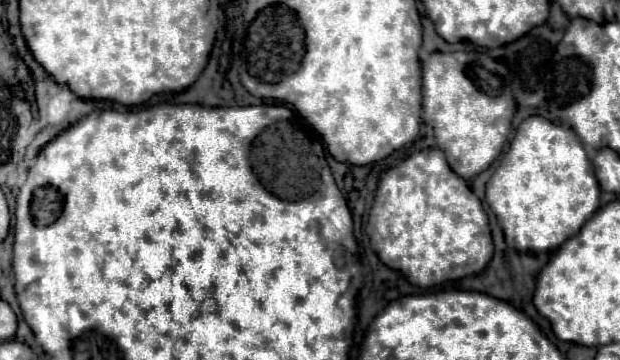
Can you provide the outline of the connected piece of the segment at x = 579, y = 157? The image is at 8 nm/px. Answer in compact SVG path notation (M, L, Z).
M528 116L520 122L508 152L486 184L486 202L496 214L510 248L520 252L556 250L562 242L572 238L572 234L576 234L584 226L584 222L594 216L600 206L600 186L596 182L596 172L592 174L592 160L588 159L580 138L572 128L562 128L542 116Z

